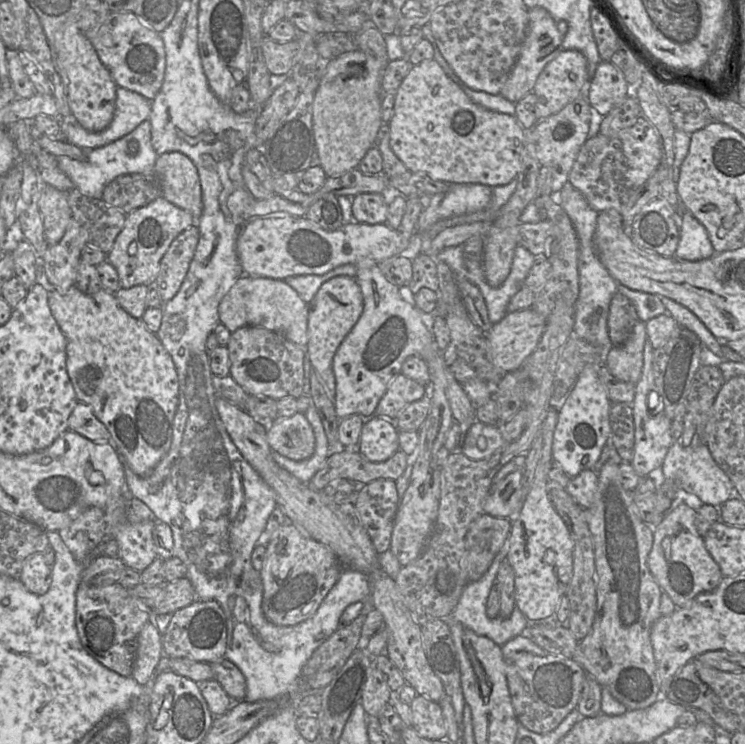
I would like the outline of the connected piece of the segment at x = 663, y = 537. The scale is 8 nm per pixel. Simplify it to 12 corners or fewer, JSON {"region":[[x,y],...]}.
{"region":[[682,503],[656,527],[648,568],[676,608],[723,578]]}

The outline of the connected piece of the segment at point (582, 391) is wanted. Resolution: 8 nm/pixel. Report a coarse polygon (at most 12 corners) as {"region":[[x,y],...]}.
{"region":[[585,366],[558,412],[552,458],[574,477],[610,438],[610,400]]}

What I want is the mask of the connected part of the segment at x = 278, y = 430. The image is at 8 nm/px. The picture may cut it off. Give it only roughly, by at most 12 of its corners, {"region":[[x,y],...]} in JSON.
{"region":[[302,412],[267,425],[273,451],[311,457],[315,434]]}

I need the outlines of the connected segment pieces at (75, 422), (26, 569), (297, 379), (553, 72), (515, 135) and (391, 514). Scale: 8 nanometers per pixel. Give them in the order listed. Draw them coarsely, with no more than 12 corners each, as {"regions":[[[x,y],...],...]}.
{"regions":[[[78,401],[68,429],[96,442],[115,443],[94,415]],[[43,553],[23,563],[18,579],[36,595],[45,594],[52,568]],[[260,326],[231,333],[249,395],[303,394],[306,346]],[[561,50],[538,76],[538,121],[589,83],[586,57]],[[435,59],[396,91],[393,152],[449,184],[510,183],[526,130]],[[396,480],[357,488],[355,508],[378,554],[390,548]]]}

